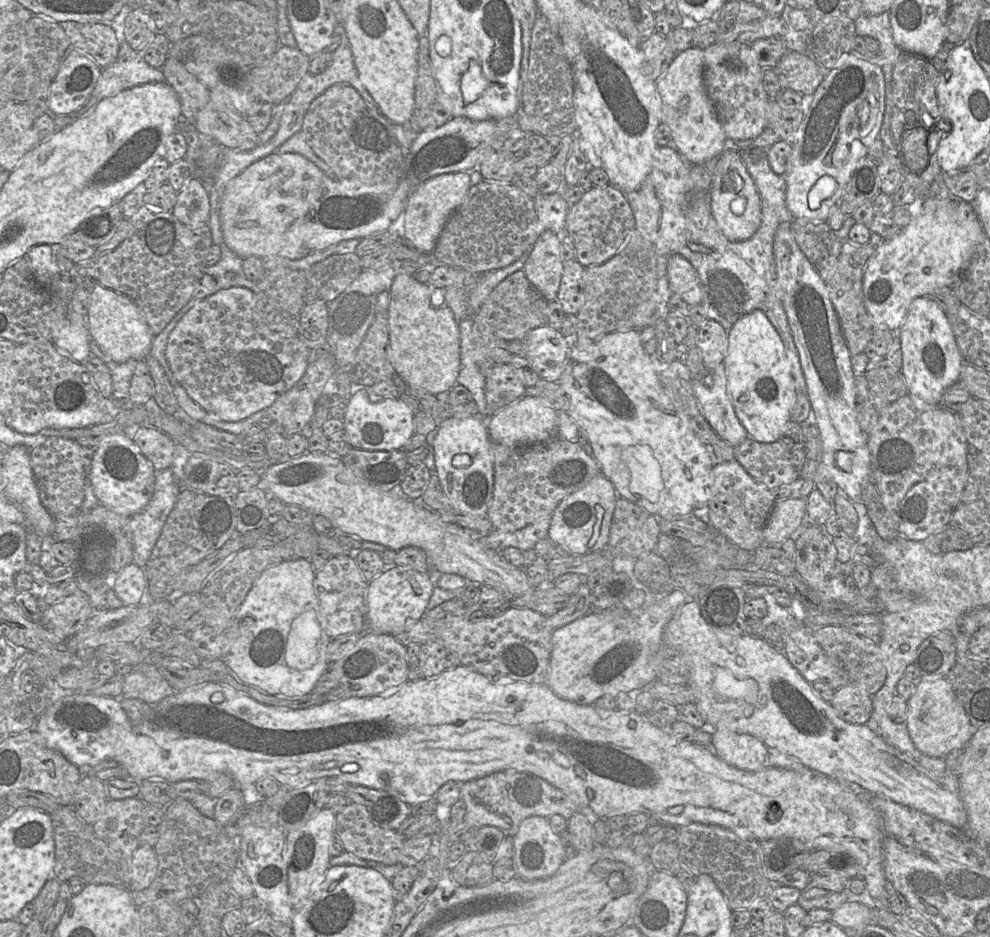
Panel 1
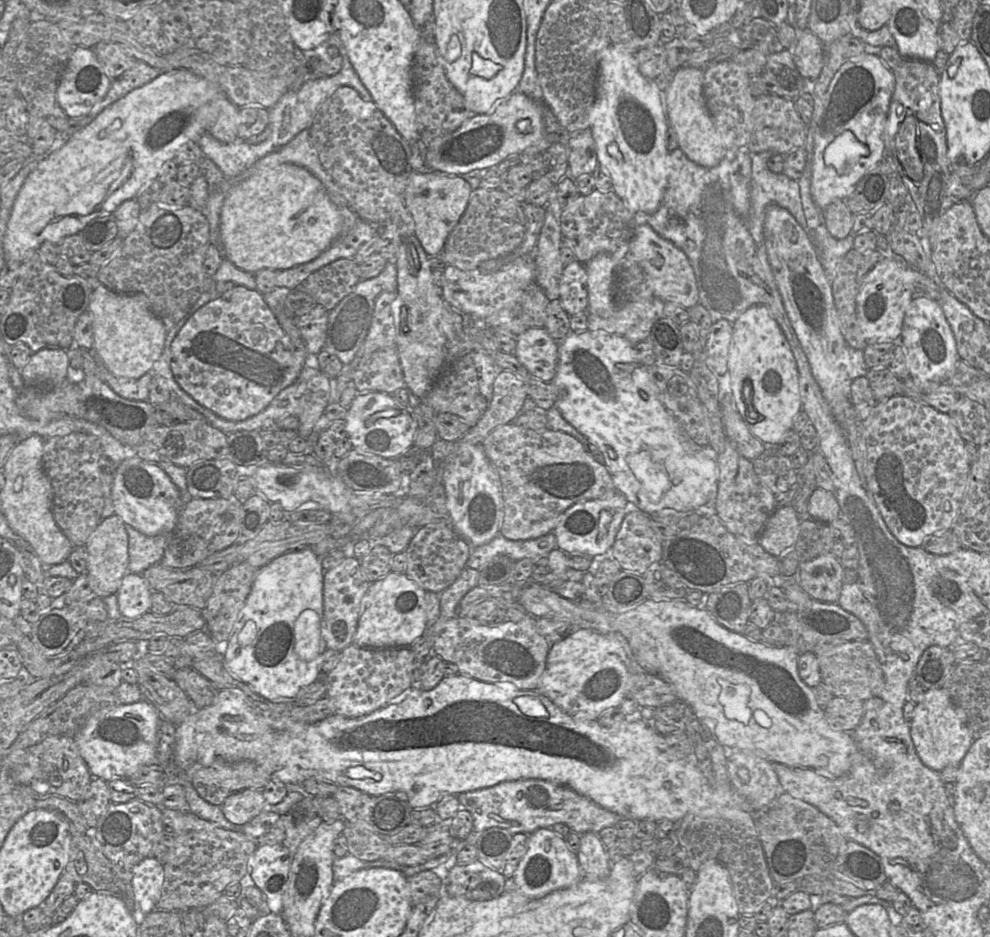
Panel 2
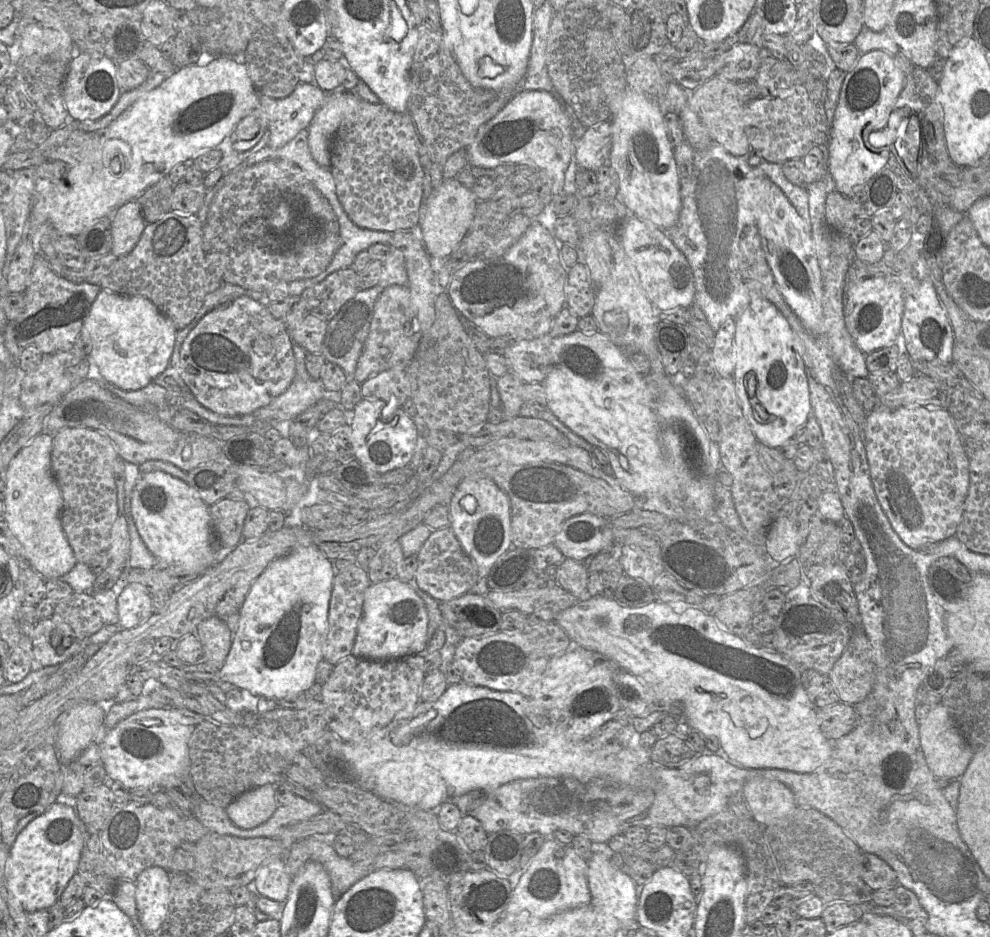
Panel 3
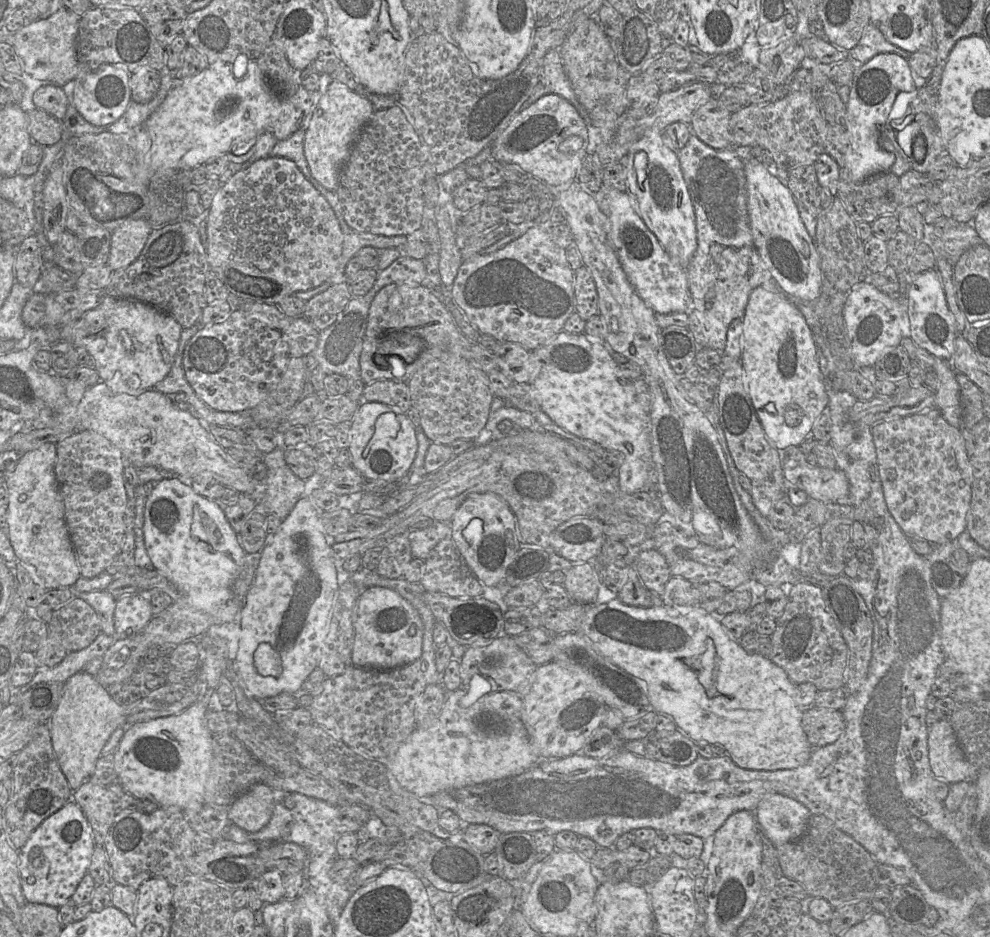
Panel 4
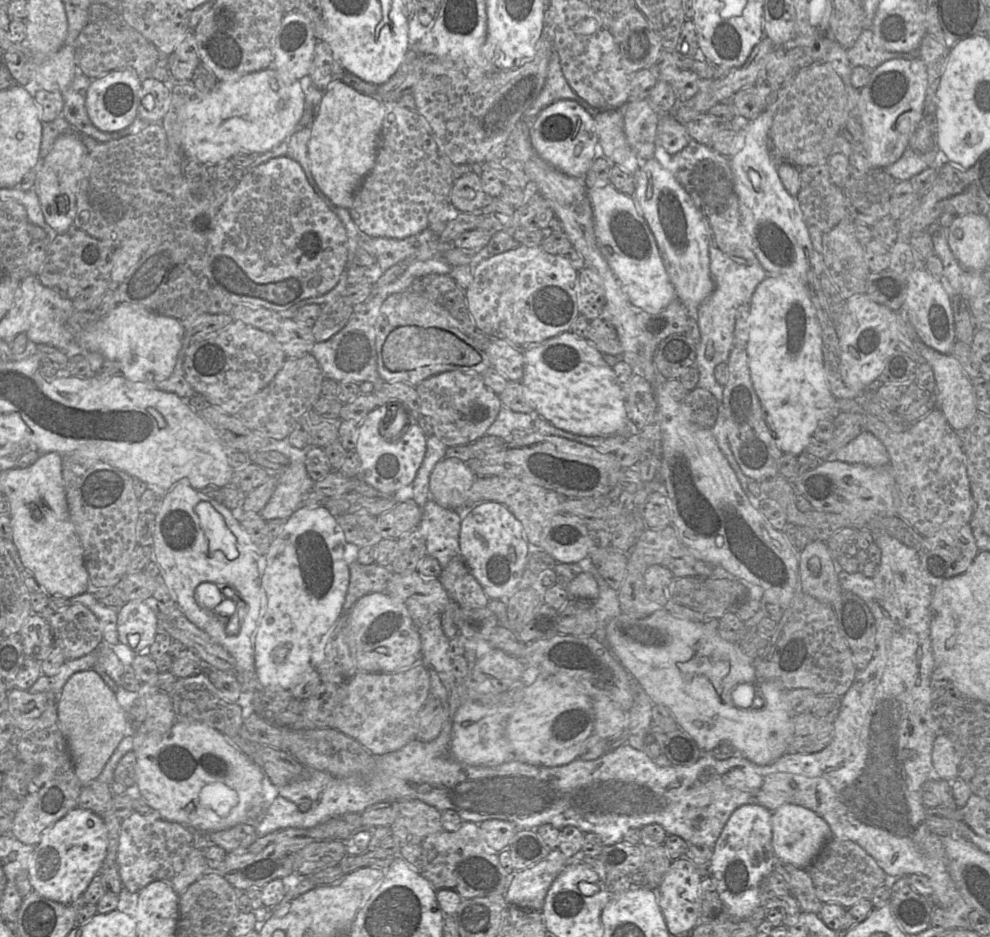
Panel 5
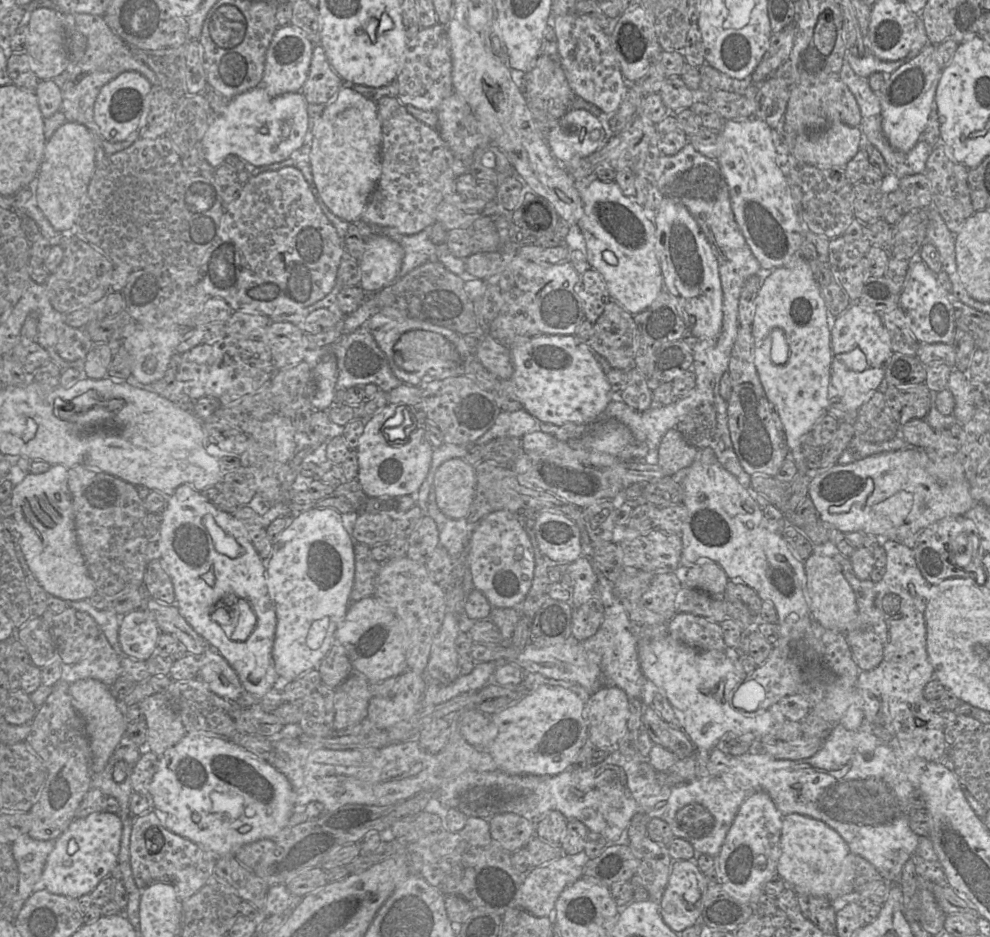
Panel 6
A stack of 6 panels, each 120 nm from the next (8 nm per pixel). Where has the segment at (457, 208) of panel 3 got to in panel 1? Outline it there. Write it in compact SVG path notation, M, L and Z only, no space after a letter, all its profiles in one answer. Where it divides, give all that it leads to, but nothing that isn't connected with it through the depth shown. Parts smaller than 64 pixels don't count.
M462 171L435 176L413 190L404 208L404 237L416 250L432 254L445 224L462 204L470 187L470 173Z

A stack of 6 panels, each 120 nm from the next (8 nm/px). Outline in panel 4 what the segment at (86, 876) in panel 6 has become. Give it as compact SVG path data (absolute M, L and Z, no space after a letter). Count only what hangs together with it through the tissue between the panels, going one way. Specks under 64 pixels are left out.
M72 800L46 818L19 850L19 875L26 902L55 908L64 905L88 873L96 844L82 809Z

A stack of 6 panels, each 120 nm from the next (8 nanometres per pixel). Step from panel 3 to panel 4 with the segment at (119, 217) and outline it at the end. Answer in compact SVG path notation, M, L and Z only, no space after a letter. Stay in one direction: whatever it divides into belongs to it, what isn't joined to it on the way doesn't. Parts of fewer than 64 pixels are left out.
M146 219L128 221L112 232L108 266L112 271L124 269L141 254L152 227Z

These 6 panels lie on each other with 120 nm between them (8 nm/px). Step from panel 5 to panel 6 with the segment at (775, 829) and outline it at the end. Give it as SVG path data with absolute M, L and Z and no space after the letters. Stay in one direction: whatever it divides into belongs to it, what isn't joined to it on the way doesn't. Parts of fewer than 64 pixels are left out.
M801 815L783 817L777 874L797 895L824 897L831 901L852 891L854 856L842 837L824 822Z

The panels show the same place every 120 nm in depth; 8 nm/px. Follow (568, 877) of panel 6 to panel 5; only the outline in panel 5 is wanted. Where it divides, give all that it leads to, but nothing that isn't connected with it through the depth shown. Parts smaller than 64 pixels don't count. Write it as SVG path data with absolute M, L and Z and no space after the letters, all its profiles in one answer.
M557 848L534 866L517 872L509 882L506 901L522 909L541 912L547 892L560 872L569 863L595 867L595 860L586 855L566 858Z

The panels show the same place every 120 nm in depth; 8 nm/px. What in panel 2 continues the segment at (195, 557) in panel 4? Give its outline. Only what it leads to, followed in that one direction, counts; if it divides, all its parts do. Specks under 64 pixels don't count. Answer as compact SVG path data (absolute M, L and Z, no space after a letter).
M136 454L126 458L116 468L111 492L115 515L126 525L147 536L174 533L181 511L181 497L175 484L158 463L144 461Z

